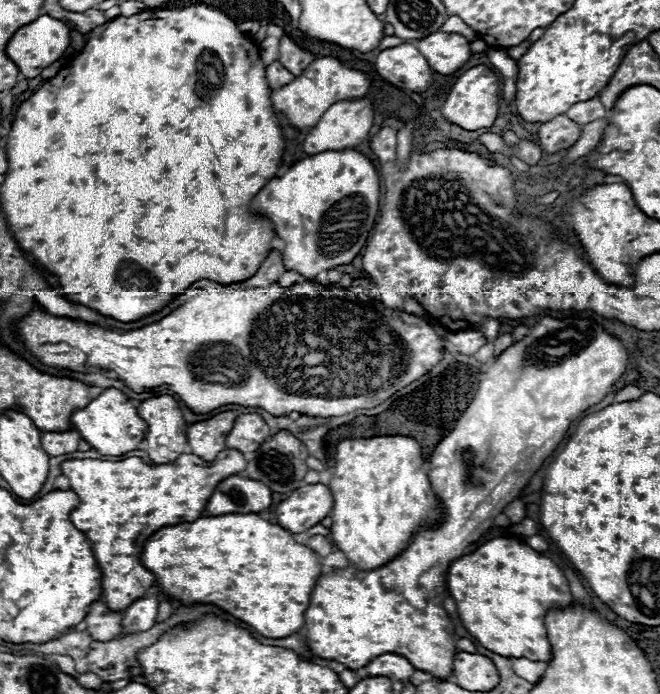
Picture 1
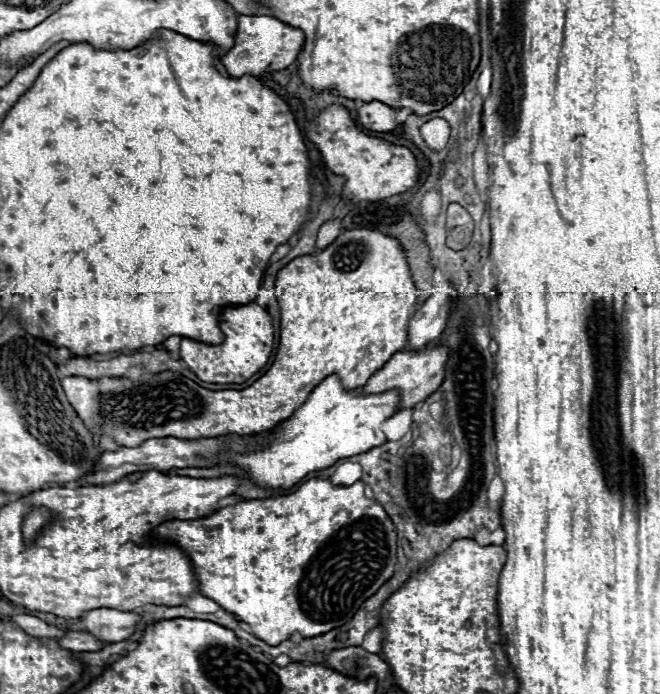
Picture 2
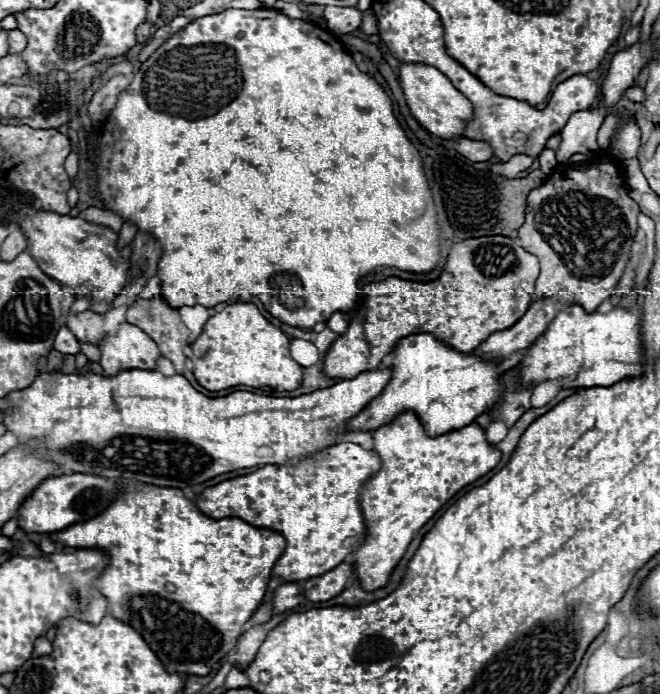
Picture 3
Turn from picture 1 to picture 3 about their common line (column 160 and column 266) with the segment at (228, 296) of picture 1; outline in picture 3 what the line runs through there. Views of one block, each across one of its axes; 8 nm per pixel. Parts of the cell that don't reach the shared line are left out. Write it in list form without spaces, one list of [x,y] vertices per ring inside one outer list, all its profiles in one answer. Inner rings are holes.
[[[236,302],[226,306],[222,312],[216,312],[204,324],[204,332],[192,344],[192,362],[194,376],[206,390],[226,390],[244,384],[252,388],[270,386],[278,392],[292,392],[302,384],[302,366],[290,356],[290,338],[272,322],[268,322],[252,302]]]

